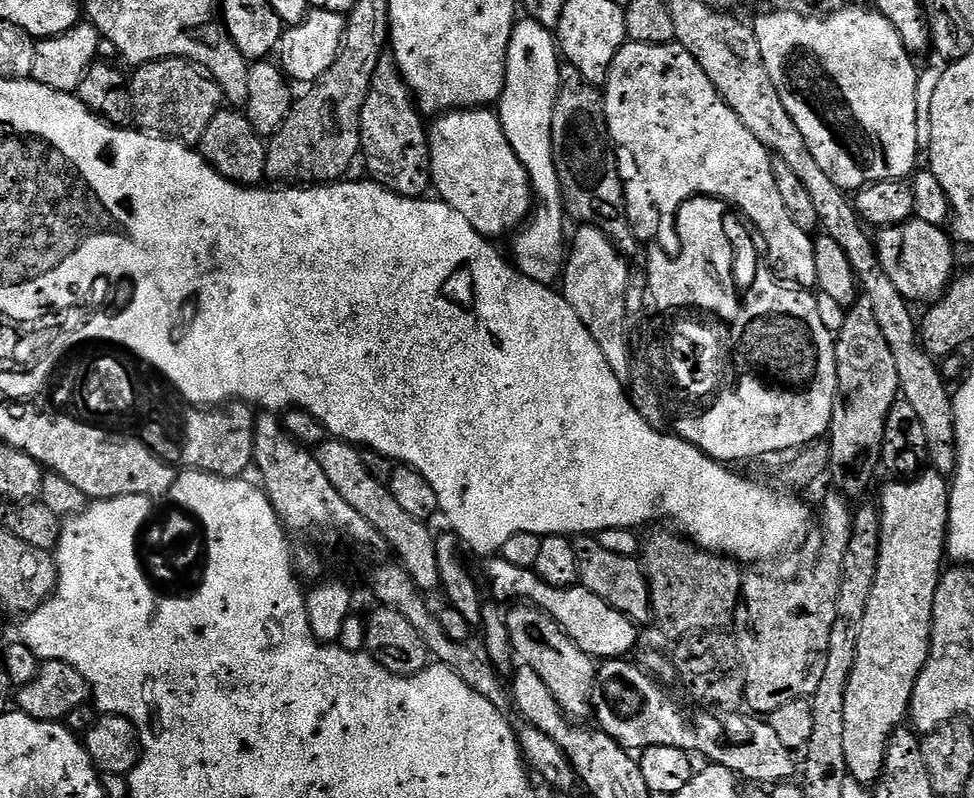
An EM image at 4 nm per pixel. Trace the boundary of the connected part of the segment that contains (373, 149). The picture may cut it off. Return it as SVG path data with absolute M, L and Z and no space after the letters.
M385 54L374 70L370 90L361 112L361 148L368 159L371 179L399 196L424 198L432 188L432 155L428 145L429 129L395 56Z

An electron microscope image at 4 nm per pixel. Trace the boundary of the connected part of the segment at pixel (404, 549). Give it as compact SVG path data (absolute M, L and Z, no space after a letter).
M335 438L325 439L319 448L315 449L314 455L318 466L330 478L330 486L378 530L380 540L388 543L396 551L395 559L401 568L410 574L410 578L420 587L421 592L431 594L440 588L440 575L438 574L438 554L436 553L436 536L428 529L429 525L418 518L410 518L402 506L398 506L394 494L390 494L385 481L374 478L370 470L366 470L366 462L361 449L354 444L347 444L345 440Z

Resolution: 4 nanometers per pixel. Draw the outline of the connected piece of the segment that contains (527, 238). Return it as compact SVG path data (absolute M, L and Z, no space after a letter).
M531 18L517 19L508 47L506 82L498 101L498 115L514 154L518 154L522 166L526 166L536 205L530 219L515 233L511 259L523 276L549 286L561 279L566 259L564 195L552 153L552 119L560 89L561 67L562 57L553 29Z

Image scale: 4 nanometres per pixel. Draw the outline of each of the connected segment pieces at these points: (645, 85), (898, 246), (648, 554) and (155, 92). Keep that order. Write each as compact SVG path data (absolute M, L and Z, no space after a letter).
M675 42L663 44L662 46L625 43L610 66L608 82L603 85L602 95L604 97L604 113L608 123L608 132L612 135L612 147L616 149L616 161L618 162L618 170L622 178L622 186L624 187L626 218L630 222L630 230L634 230L636 241L644 242L644 240L654 239L659 234L664 220L671 221L675 217L676 211L687 200L693 200L695 196L719 196L720 199L725 200L733 209L741 208L752 219L753 226L760 231L761 237L759 236L759 239L762 241L762 244L762 239L764 239L765 245L763 244L763 247L766 249L767 263L770 265L773 273L783 283L795 286L800 290L816 288L818 269L814 262L814 240L809 233L798 230L798 225L794 222L794 218L790 218L790 213L786 211L786 205L782 202L781 196L778 195L778 182L772 173L772 162L774 159L772 153L762 146L762 142L758 142L758 138L754 138L754 134L750 134L750 130L746 130L746 126L742 126L738 114L734 114L734 110L730 110L730 106L718 94L718 90L714 90L714 82L710 82L710 78L706 78L706 70L702 70L702 66L698 66L698 62L694 62L694 58L682 45Z
M913 218L879 229L874 243L882 270L886 270L886 278L894 282L898 294L902 294L905 300L921 300L924 306L931 306L948 291L957 271L956 252L952 249L953 237L941 225Z
M660 528L657 532L652 532L647 537L646 535L640 542L640 554L639 562L644 571L644 577L648 580L648 588L652 592L652 620L654 624L657 624L666 635L672 636L671 638L683 638L689 634L695 634L697 632L715 632L717 630L728 630L733 627L736 619L736 611L740 605L742 599L742 593L744 591L744 577L745 573L740 572L741 565L737 561L723 555L708 551L706 548L697 546L691 539L685 538L679 531L671 530L667 532L666 529Z
M155 60L152 64L142 64L130 76L130 104L136 107L136 120L141 129L179 140L189 146L199 145L206 128L216 112L225 103L224 91L218 82L205 72L201 64L189 60Z

